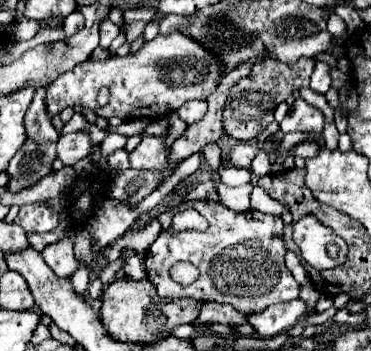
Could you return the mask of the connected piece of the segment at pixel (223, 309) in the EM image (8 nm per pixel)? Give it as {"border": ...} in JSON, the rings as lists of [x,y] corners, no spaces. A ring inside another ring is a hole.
{"border":[[[203,303],[201,315],[197,319],[203,325],[209,323],[227,323],[227,325],[243,325],[247,323],[247,317],[243,313],[237,313],[231,305],[221,303]]]}

